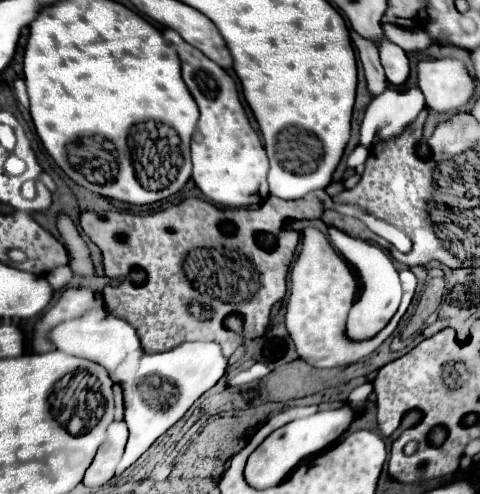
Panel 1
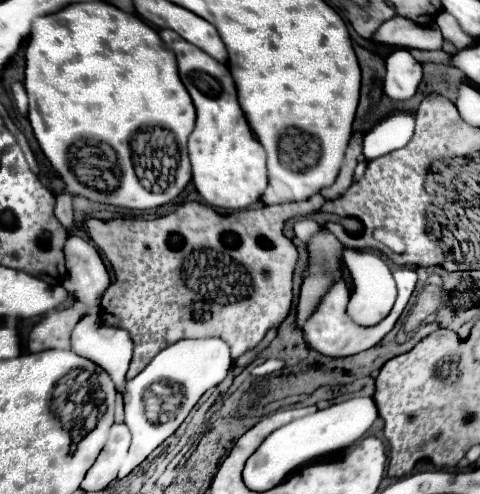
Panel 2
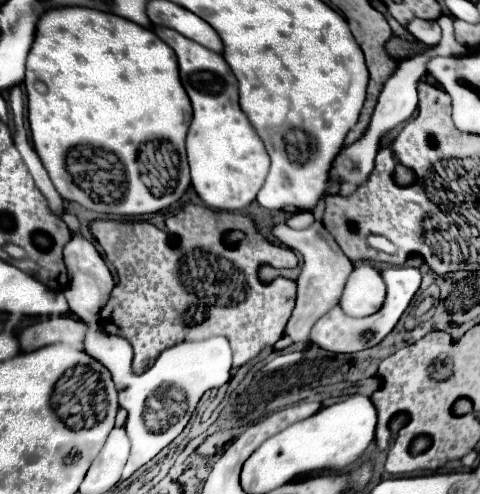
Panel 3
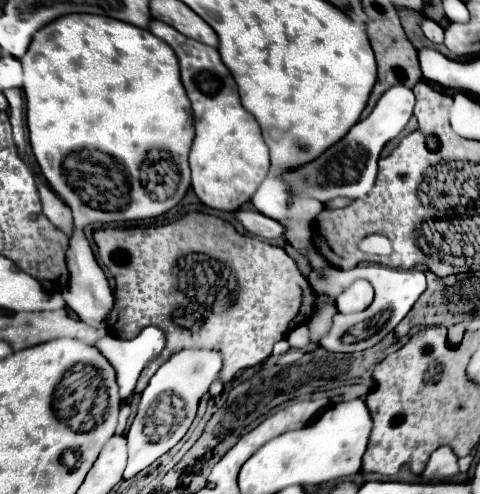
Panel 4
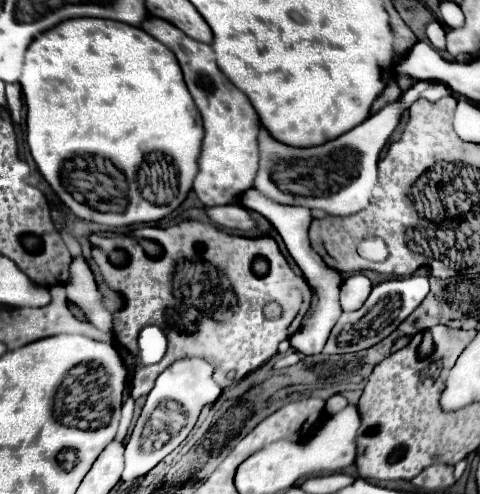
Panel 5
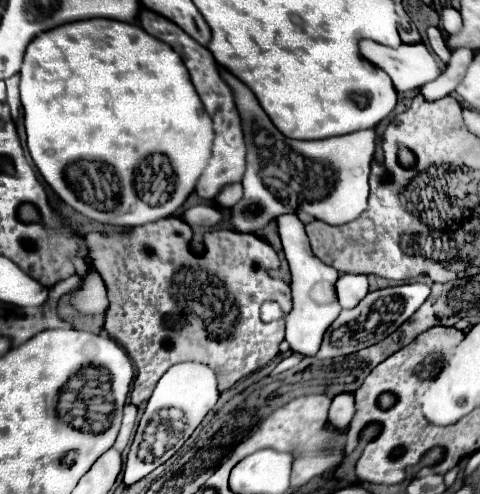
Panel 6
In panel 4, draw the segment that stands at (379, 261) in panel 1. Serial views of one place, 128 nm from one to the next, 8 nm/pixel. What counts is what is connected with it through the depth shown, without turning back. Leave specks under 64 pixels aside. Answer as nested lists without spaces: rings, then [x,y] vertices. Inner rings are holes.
[[[356,280],[354,284],[350,284],[350,286],[336,298],[338,312],[342,312],[342,314],[360,312],[360,310],[368,308],[368,304],[372,302],[372,296],[374,296],[372,284],[370,284],[368,280]]]

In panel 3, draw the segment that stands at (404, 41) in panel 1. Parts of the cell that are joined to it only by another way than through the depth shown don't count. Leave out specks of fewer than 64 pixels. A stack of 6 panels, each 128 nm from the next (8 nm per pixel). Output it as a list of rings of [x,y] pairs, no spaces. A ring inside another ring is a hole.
[[[416,18],[406,28],[408,28],[408,32],[414,38],[418,38],[420,42],[424,42],[428,46],[436,46],[440,42],[440,26],[434,20],[420,20],[420,18]]]

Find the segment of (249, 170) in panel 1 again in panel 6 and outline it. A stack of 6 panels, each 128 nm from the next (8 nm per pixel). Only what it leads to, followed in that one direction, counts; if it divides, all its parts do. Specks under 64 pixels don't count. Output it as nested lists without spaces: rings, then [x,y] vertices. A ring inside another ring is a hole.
[[[142,8],[138,14],[138,22],[140,26],[152,34],[154,38],[170,44],[184,60],[190,76],[192,76],[192,84],[206,108],[206,112],[210,114],[210,118],[214,120],[214,130],[216,130],[216,138],[214,138],[214,148],[212,148],[212,158],[208,162],[208,168],[202,172],[202,176],[196,182],[196,192],[200,198],[204,200],[212,200],[222,186],[232,184],[232,182],[240,182],[244,168],[246,168],[246,146],[244,146],[244,134],[240,128],[240,118],[234,106],[234,98],[230,88],[224,84],[224,80],[220,78],[218,70],[216,70],[216,62],[214,56],[210,54],[208,48],[200,46],[196,40],[192,40],[188,34],[184,34],[184,30],[180,26],[176,26],[174,22],[170,22],[168,18],[150,12],[148,8]]]

